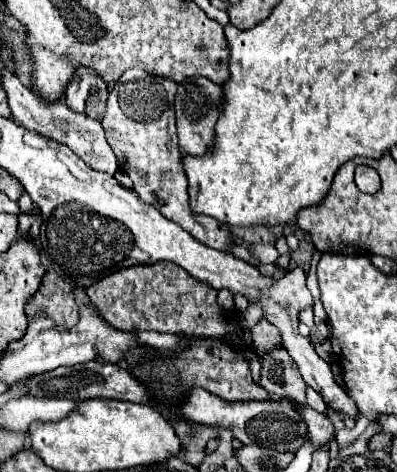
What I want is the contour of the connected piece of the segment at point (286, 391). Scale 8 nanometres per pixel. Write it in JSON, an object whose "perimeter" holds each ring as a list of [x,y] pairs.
{"perimeter":[[[283,344],[269,350],[265,356],[261,356],[261,378],[259,384],[271,392],[273,396],[289,396],[297,404],[305,402],[305,380],[301,380],[301,374],[297,372],[297,364],[293,364],[293,358],[285,352]]]}

